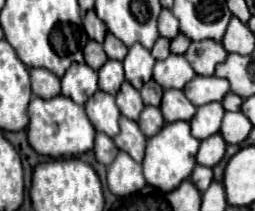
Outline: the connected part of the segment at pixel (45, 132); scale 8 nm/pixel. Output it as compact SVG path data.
M56 95L52 99L34 97L28 105L28 143L30 147L40 155L50 157L64 157L64 155L80 155L94 147L94 135L96 129L86 117L86 111L82 105L76 105L72 99L64 95Z

